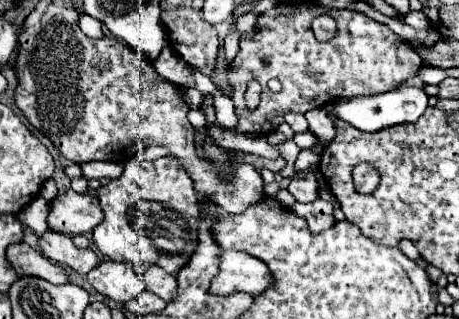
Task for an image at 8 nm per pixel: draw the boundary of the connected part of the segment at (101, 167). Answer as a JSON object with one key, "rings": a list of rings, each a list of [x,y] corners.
{"rings":[[[84,162],[80,164],[80,170],[82,170],[82,176],[84,178],[118,178],[118,174],[124,170],[122,164],[116,164],[116,162]]]}

